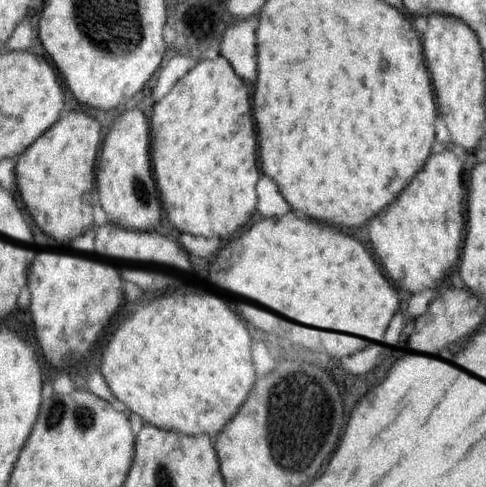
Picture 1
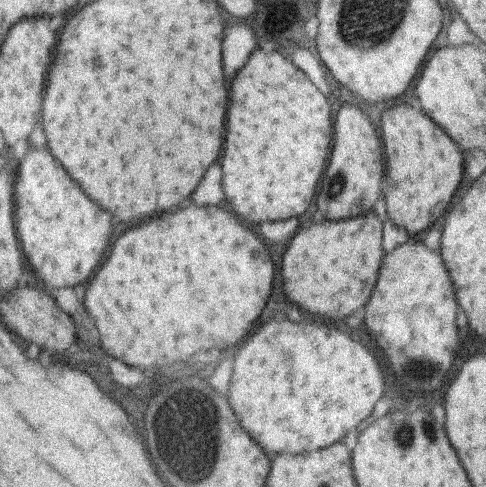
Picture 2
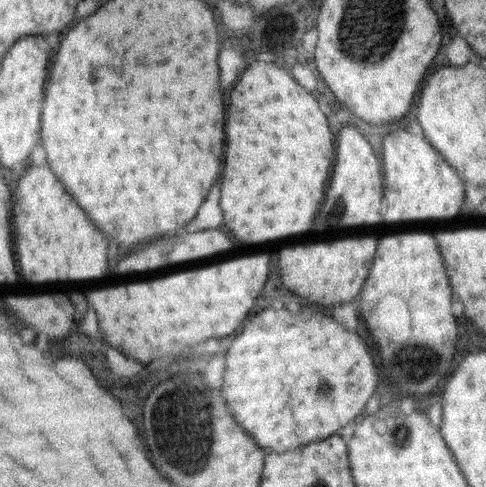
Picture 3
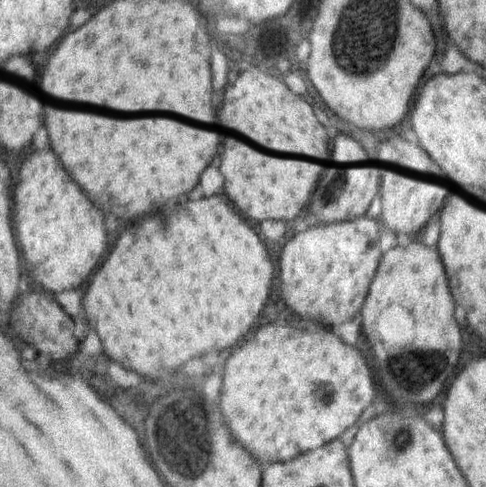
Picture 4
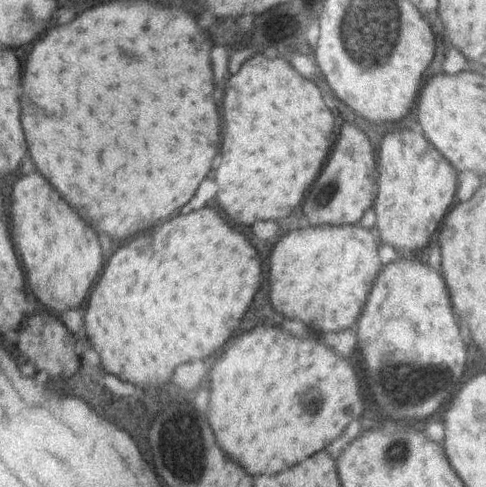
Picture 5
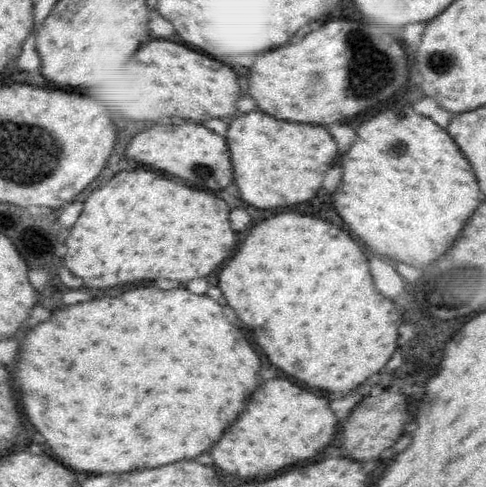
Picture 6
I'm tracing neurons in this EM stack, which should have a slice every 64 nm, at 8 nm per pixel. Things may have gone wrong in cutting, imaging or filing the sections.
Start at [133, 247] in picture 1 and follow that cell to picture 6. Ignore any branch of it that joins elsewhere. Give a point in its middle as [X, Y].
[278, 163]

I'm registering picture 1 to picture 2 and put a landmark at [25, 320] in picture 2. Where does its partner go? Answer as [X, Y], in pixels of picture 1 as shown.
[457, 329]

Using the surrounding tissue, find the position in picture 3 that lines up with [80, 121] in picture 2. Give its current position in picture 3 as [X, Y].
[81, 131]

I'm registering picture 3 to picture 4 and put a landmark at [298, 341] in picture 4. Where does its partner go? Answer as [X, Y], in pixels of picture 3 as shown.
[295, 333]

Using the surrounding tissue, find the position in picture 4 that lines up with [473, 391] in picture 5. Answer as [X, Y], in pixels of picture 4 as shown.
[468, 382]

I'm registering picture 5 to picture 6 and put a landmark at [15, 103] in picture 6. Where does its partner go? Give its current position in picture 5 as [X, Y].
[414, 46]

